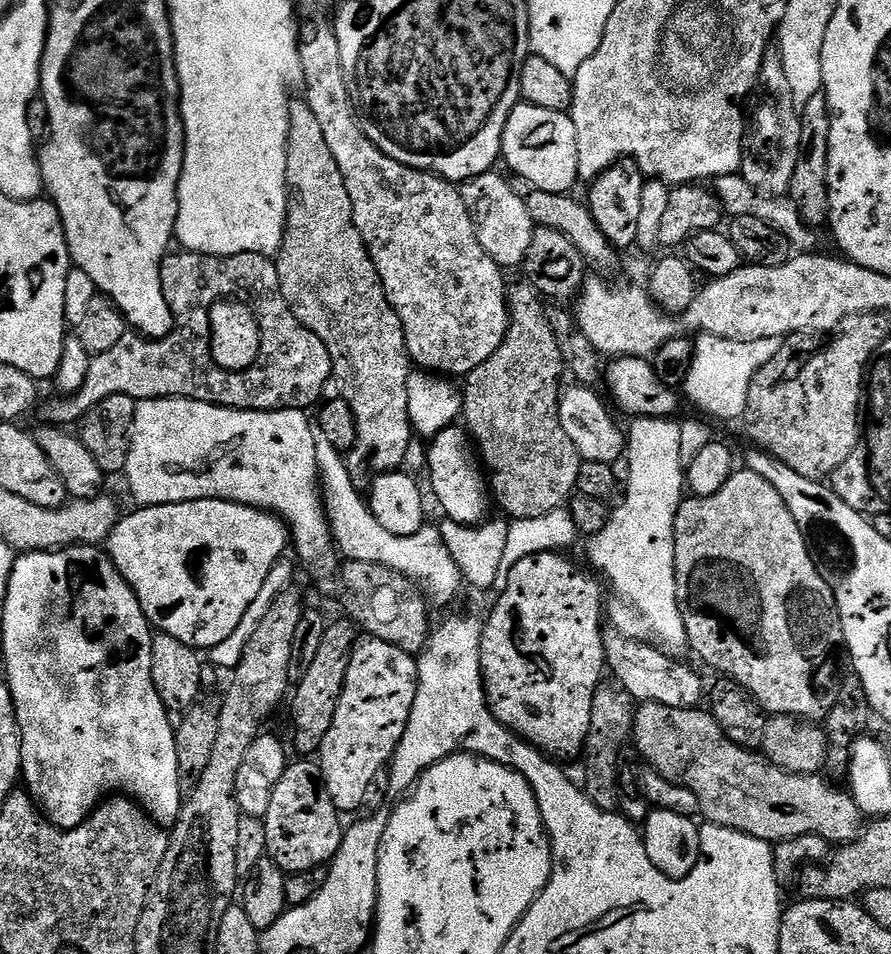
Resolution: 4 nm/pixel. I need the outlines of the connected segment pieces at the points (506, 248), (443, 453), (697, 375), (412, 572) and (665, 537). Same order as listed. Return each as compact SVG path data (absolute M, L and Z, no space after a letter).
M496 170L484 172L472 180L463 181L460 196L472 216L482 250L486 250L486 254L490 254L501 269L519 269L530 250L530 242L538 226L530 218L530 210L526 210L524 196L513 190L509 177L499 176L498 173Z
M451 426L442 429L436 436L431 437L427 445L429 472L433 476L434 494L440 502L443 503L443 509L447 519L455 523L465 525L481 525L489 519L488 500L490 504L490 484L486 479L485 469L482 467L482 461L474 447L474 441L467 427Z
M701 335L692 350L692 365L682 385L683 395L686 400L688 395L690 403L697 404L702 411L712 416L739 421L744 414L754 374L758 374L758 370L762 370L762 366L766 366L774 354L778 354L780 346L781 341L774 338L762 338L758 342L734 342L717 336Z
M319 431L316 432L316 453L324 509L339 555L345 561L369 560L372 564L385 564L401 572L423 589L433 605L454 603L460 596L460 587L464 588L466 583L450 550L446 548L439 527L425 526L418 530L418 534L409 536L390 534L390 530L384 529L382 522L374 518L369 501L360 497L363 495L354 486L354 478L350 478L347 459L341 452L334 450L326 434Z
M642 416L631 421L632 425L626 428L626 461L628 460L628 493L624 496L624 501L617 508L611 509L608 517L608 524L597 534L587 541L588 556L597 564L598 567L604 568L606 575L612 579L612 588L636 611L636 621L633 622L631 631L635 633L639 639L653 645L659 646L661 649L667 650L672 654L680 654L683 648L689 647L688 631L684 625L684 616L680 612L680 603L678 602L678 590L676 589L676 515L680 509L680 505L686 496L686 468L680 461L679 454L679 432L677 421L672 418L659 420L658 418L650 418Z

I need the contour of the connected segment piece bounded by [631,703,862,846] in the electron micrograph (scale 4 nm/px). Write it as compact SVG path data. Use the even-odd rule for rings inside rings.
M641 703L636 709L636 721L632 727L631 739L636 740L636 748L640 751L640 756L649 764L649 769L655 770L659 775L666 777L667 780L674 782L680 786L686 786L688 790L694 790L694 794L698 794L698 802L700 803L700 811L703 819L709 824L716 824L720 828L733 828L742 834L750 834L759 840L769 842L779 842L781 840L793 840L799 836L806 834L814 834L818 838L826 838L829 845L839 846L847 844L848 841L857 839L862 831L862 813L858 810L858 806L854 802L851 792L843 787L835 788L828 780L823 780L823 775L813 774L811 776L799 776L793 772L783 772L778 766L774 766L770 761L764 759L759 751L743 748L734 742L730 742L730 738L726 738L726 734L722 730L722 726L718 726L718 722L712 717L711 711L704 710L700 712L699 707L695 708L675 708L674 706L662 706L661 704Z

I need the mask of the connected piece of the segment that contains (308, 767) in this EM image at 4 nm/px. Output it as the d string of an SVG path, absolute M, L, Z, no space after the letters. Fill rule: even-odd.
M312 758L289 763L282 782L278 782L274 790L270 810L262 819L266 826L268 856L288 874L327 865L335 858L346 831L345 825L340 825L342 813L334 806L324 785L320 765Z

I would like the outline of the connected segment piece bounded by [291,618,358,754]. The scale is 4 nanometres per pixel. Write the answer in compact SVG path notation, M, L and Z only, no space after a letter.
M351 619L336 620L327 625L322 634L322 643L318 646L318 654L314 654L314 662L304 669L294 688L292 700L292 724L296 727L296 748L300 754L319 753L326 734L330 734L330 726L334 726L334 714L338 710L340 696L344 693L344 683L350 670L352 652L356 649L358 628Z

